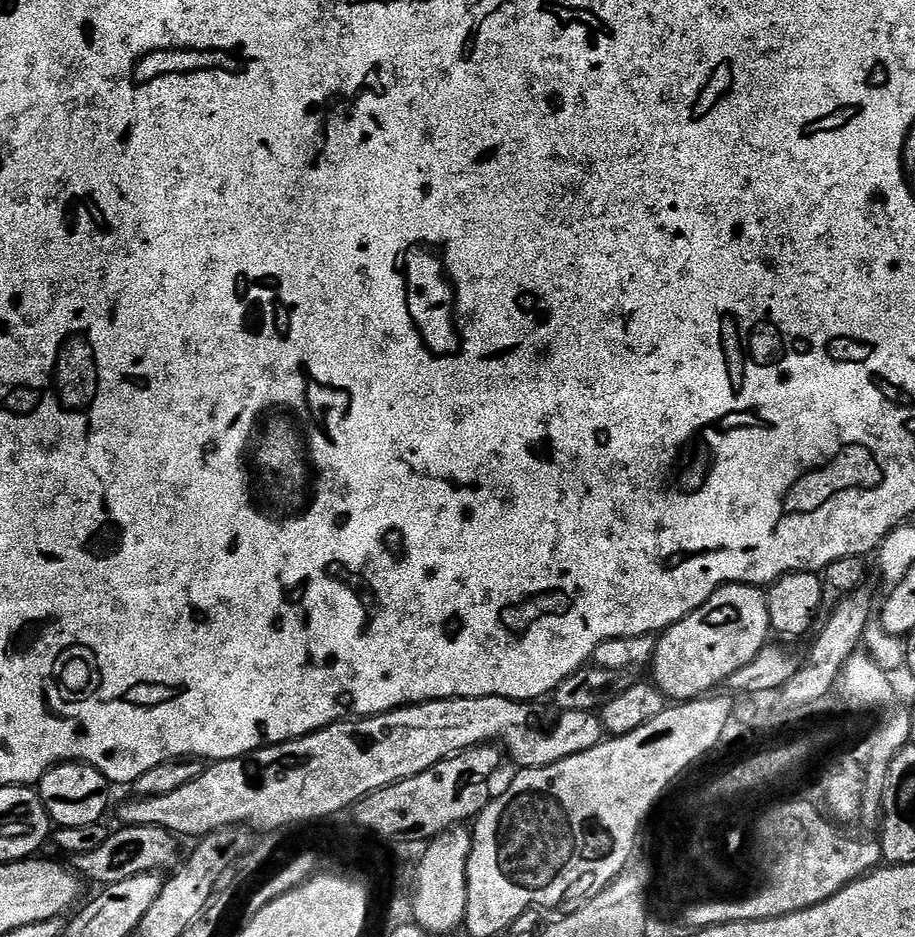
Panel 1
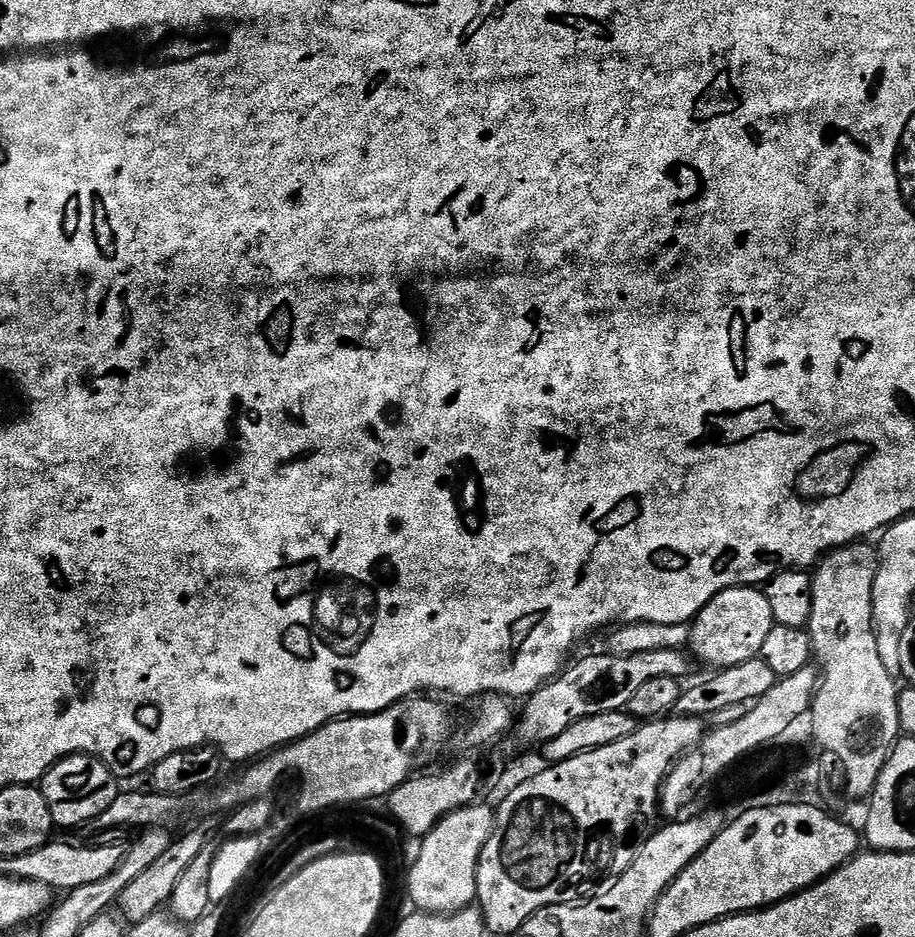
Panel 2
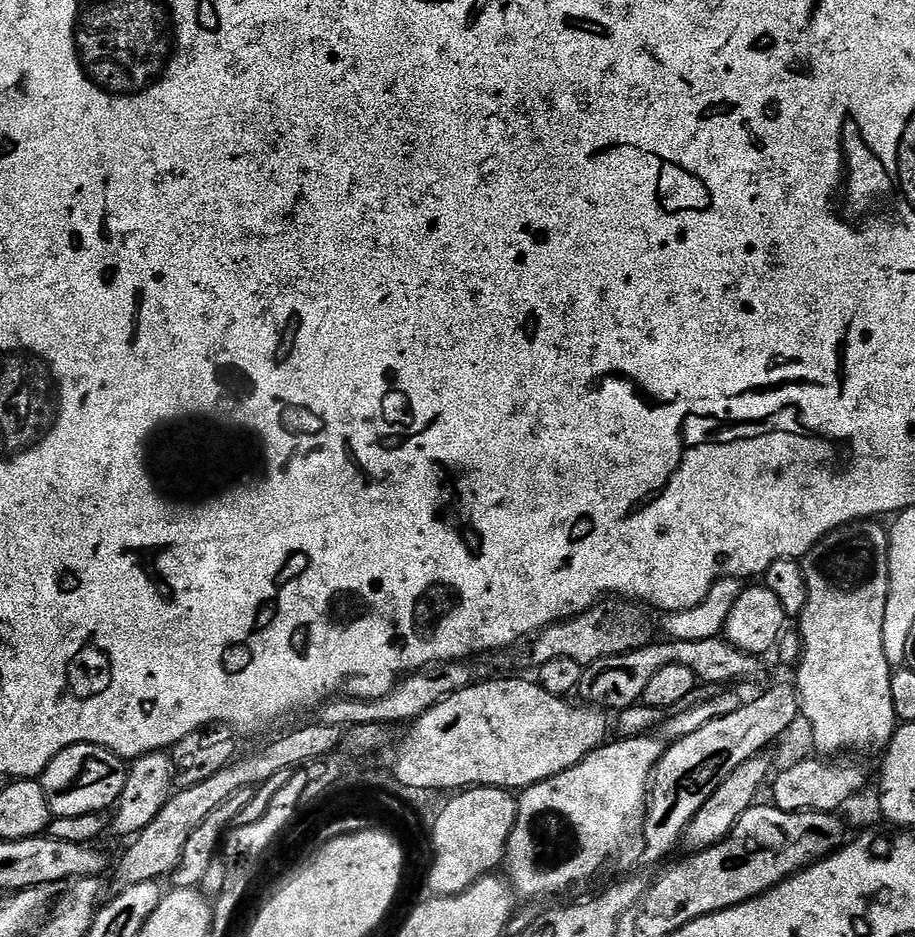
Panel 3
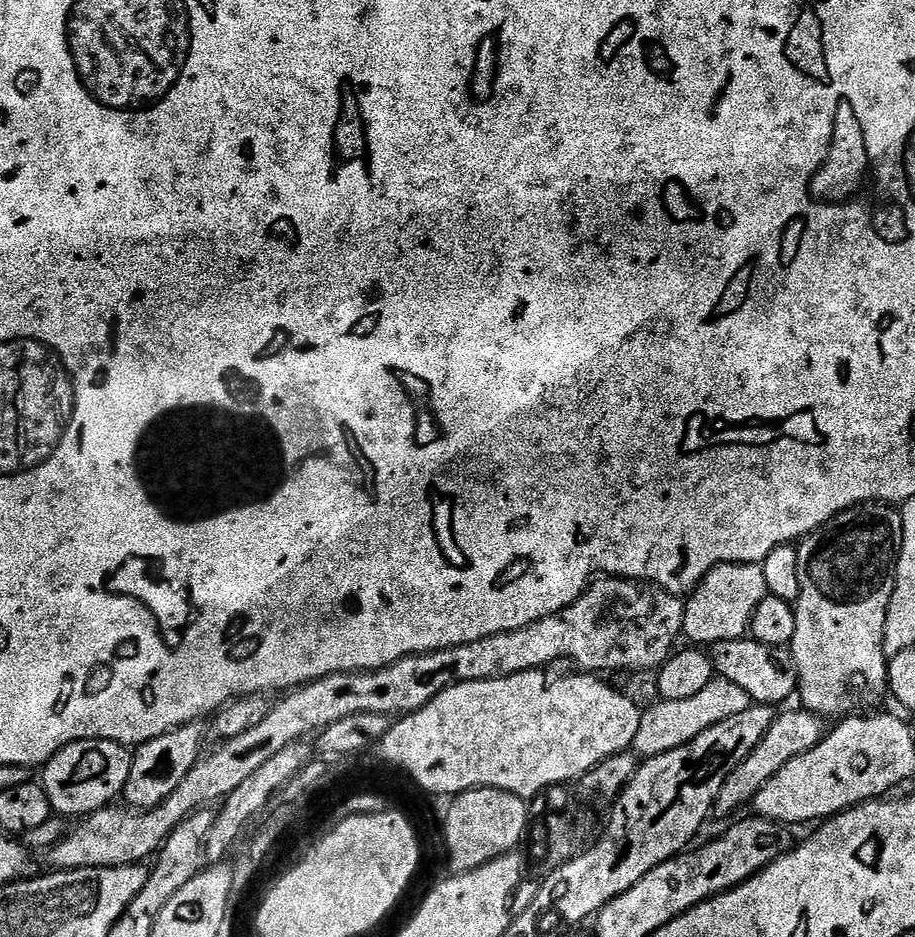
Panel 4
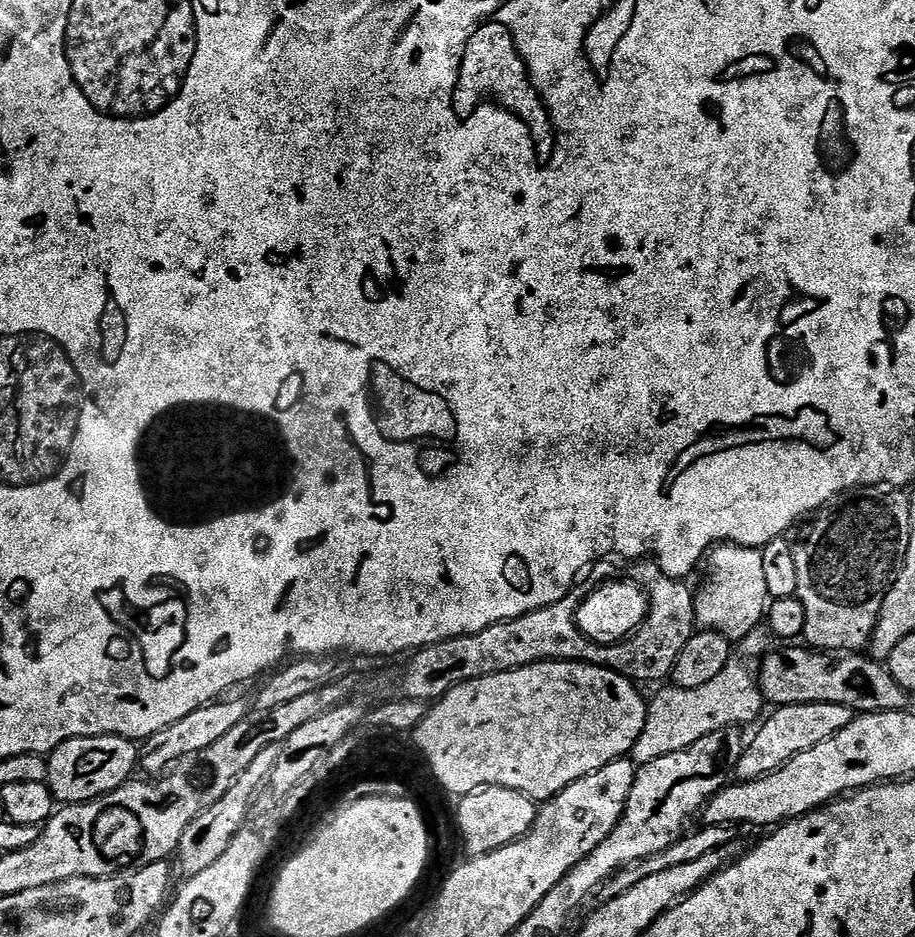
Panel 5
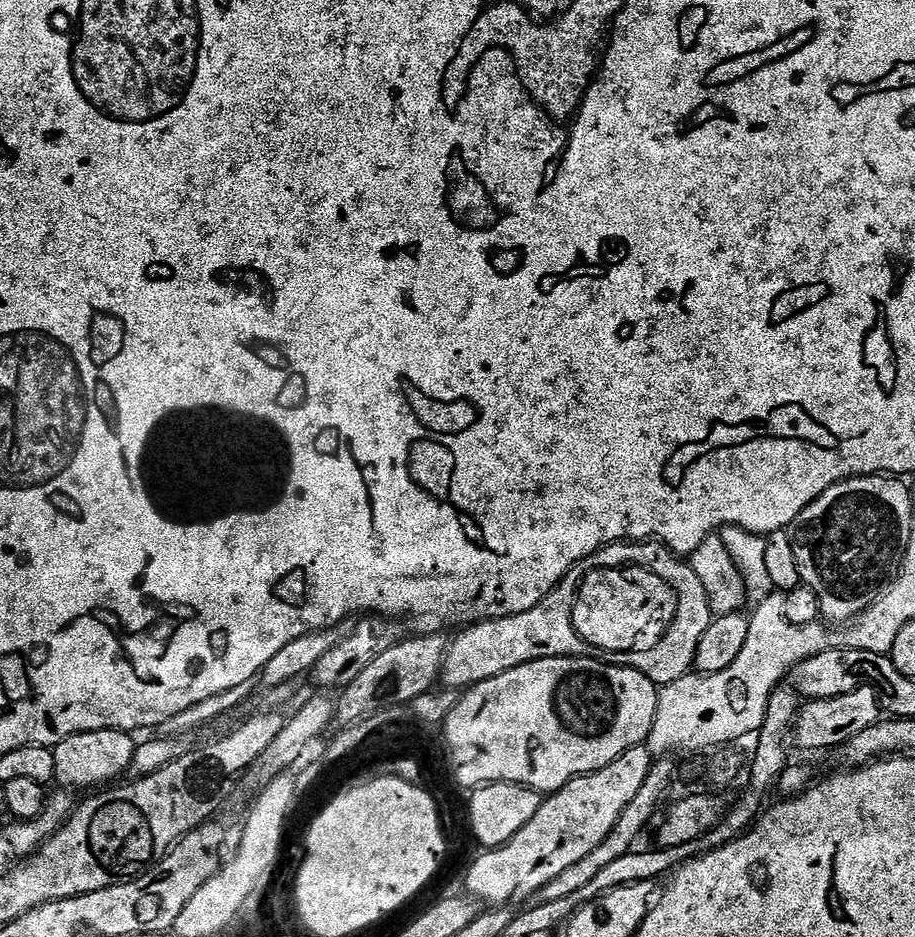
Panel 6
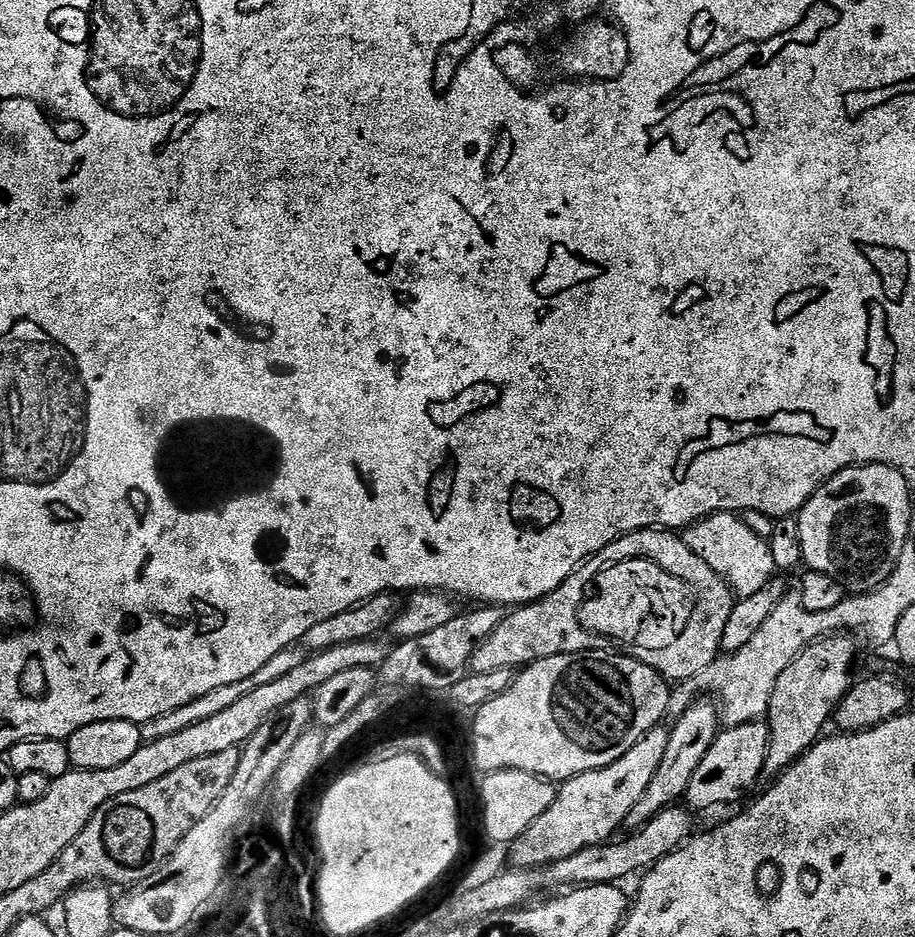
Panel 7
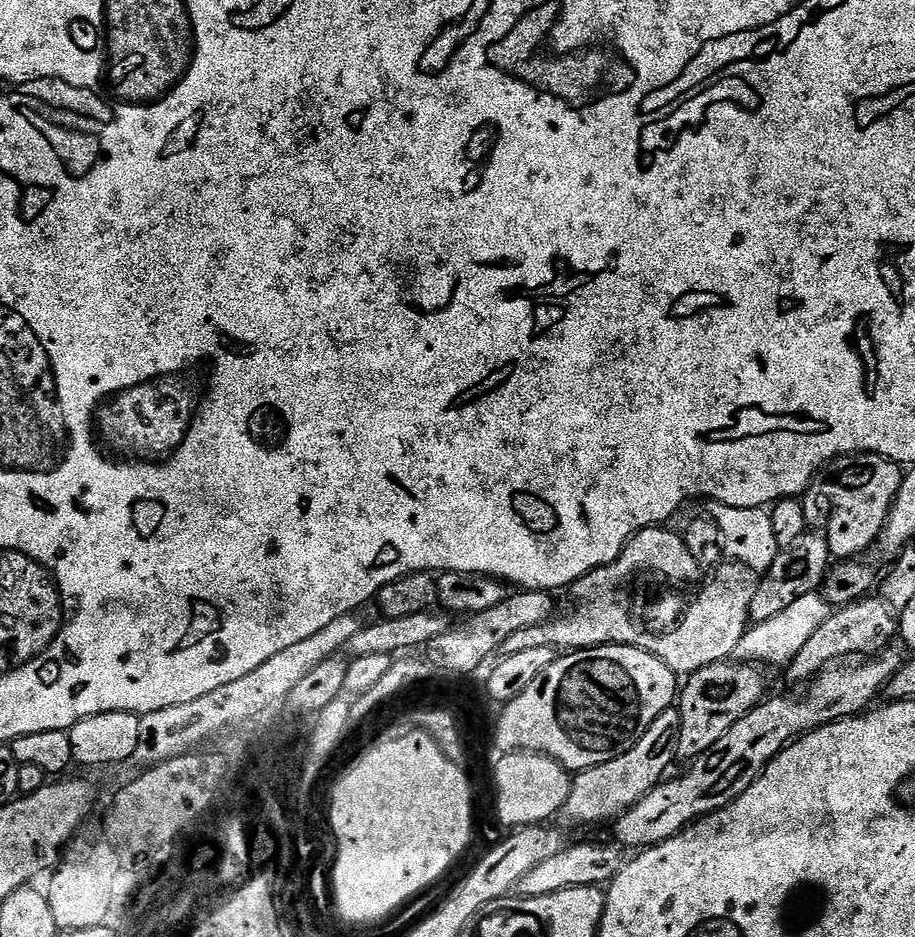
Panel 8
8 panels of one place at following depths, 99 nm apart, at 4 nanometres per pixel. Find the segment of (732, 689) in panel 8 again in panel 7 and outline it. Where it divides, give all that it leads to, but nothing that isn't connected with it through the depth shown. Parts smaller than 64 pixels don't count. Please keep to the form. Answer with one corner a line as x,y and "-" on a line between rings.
697,698
682,715
675,717
666,742
666,751
662,754
662,763
654,770
654,778
650,778
650,786
646,786
646,794
638,798
634,810
624,820
624,828
635,830
642,827
660,813
663,808
673,807
683,801
688,794
690,778
694,778
694,770
698,770
702,758
706,758
706,750
716,741
722,731
719,707
711,699

